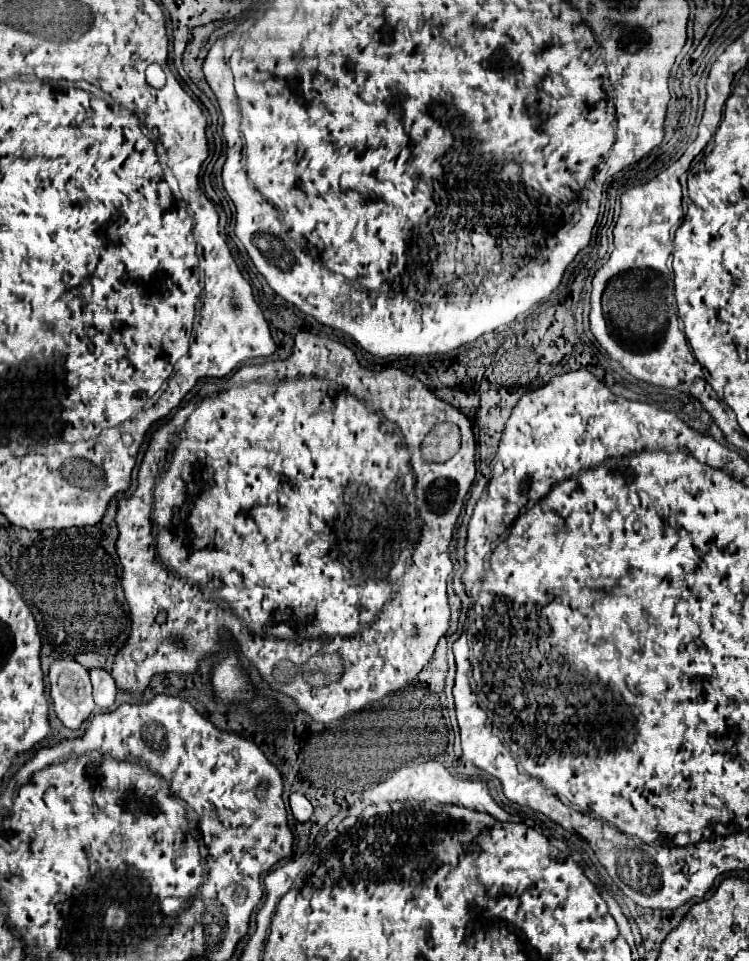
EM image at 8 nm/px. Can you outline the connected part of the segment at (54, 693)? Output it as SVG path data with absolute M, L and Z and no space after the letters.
M56 659L48 671L50 697L58 719L68 729L78 729L94 711L88 669L76 659Z

